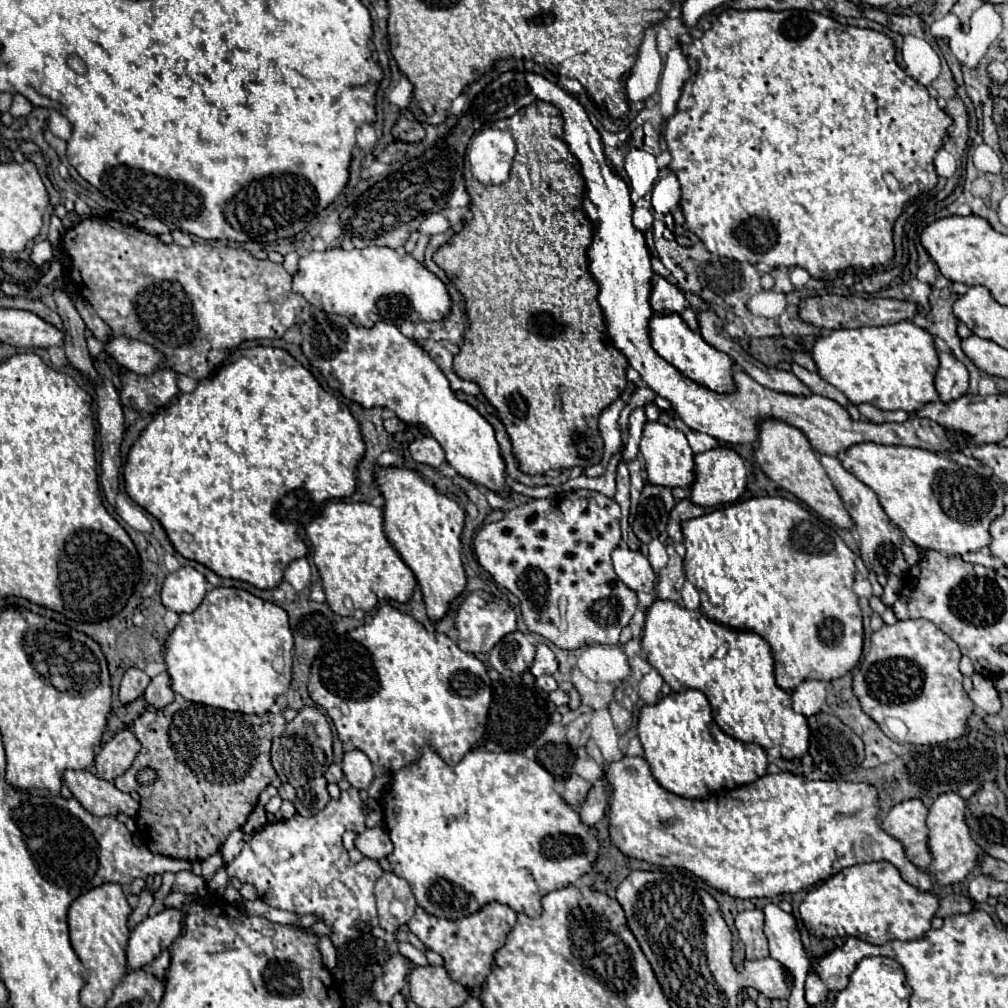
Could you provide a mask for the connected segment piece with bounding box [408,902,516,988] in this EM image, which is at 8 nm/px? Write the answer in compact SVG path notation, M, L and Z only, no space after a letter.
M488 902L482 906L478 912L458 918L458 920L448 920L448 918L438 918L428 914L422 908L416 908L414 916L408 920L408 930L422 940L428 950L440 954L444 958L444 968L454 978L466 988L480 986L484 978L490 974L490 964L492 964L492 954L504 944L506 934L512 930L516 924L516 912L500 902Z

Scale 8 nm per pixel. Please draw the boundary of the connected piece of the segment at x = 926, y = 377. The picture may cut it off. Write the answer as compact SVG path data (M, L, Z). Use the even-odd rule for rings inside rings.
M910 320L878 328L832 330L828 336L820 336L814 342L812 358L818 374L852 404L866 402L880 410L904 410L914 414L926 402L938 400L934 388L934 372L938 368L934 338Z

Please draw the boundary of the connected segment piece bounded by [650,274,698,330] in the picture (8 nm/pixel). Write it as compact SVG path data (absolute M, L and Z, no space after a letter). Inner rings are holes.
M660 274L652 276L652 290L650 290L650 306L656 314L670 314L676 312L680 314L692 330L698 330L698 322L694 312L690 310L690 304L686 300L686 296L678 290L676 284L668 282L666 278L662 278Z

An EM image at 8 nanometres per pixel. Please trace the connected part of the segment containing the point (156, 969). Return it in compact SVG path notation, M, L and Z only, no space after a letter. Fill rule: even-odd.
M164 950L152 964L150 964L150 972L156 976L156 978L162 978L168 970L168 964L170 964L170 950Z

